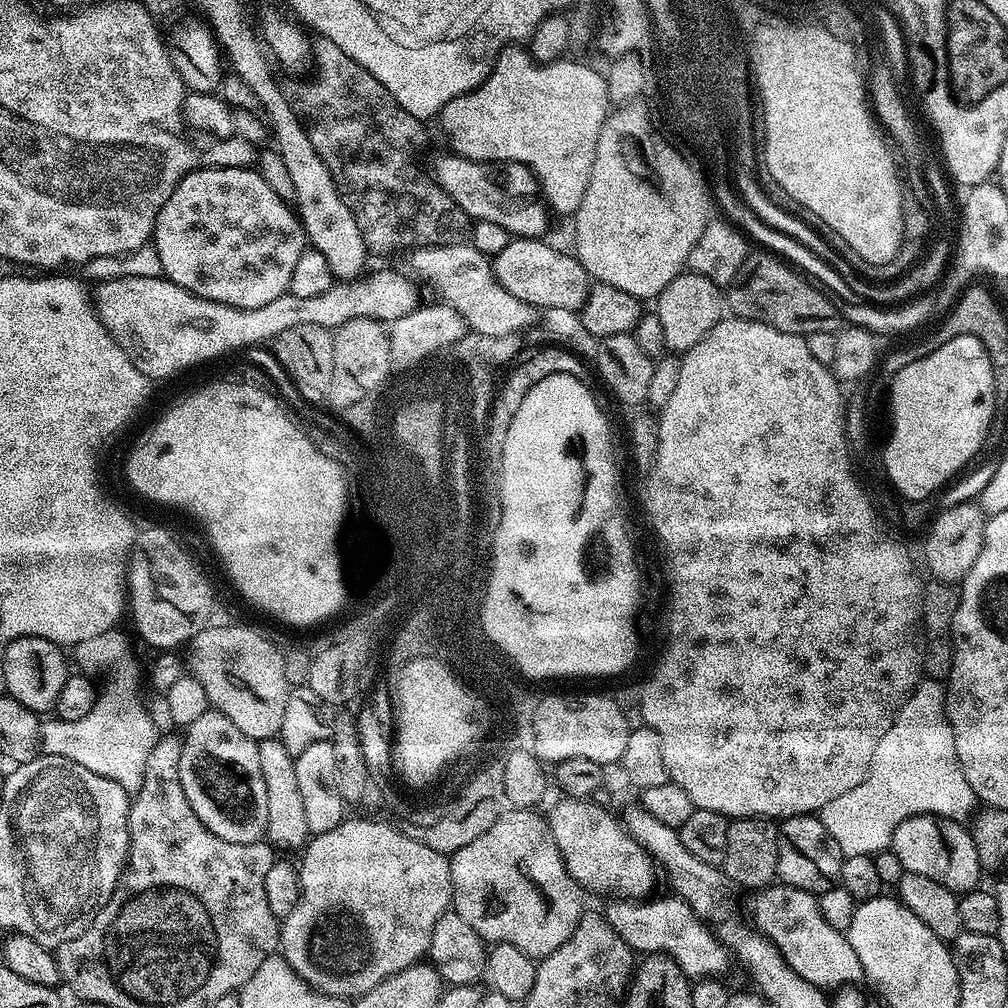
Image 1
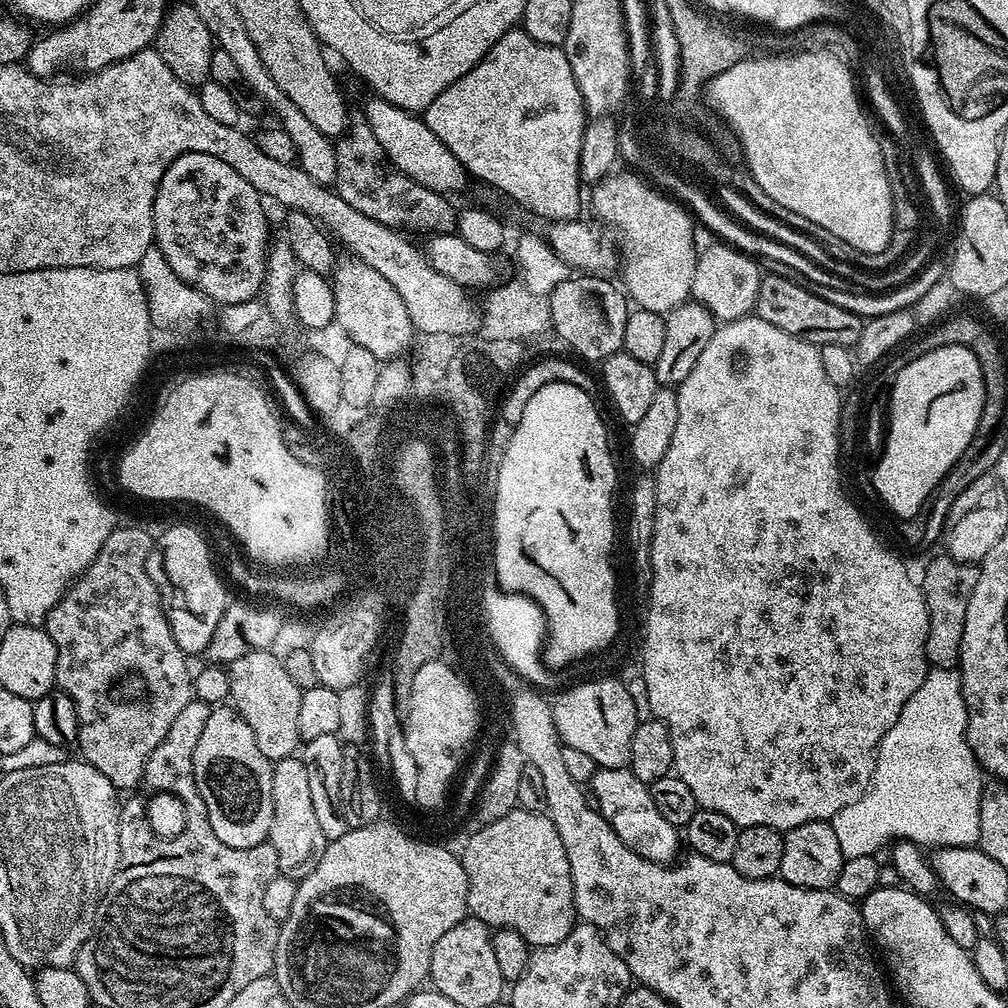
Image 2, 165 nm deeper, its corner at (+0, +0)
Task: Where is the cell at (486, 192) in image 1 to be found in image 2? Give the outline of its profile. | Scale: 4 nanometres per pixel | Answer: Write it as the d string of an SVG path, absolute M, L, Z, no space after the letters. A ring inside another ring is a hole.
M373 95L372 100L364 104L363 121L378 138L378 146L382 146L384 156L401 172L414 182L426 186L430 190L441 194L453 194L464 188L464 183L470 180L464 171L462 162L450 154L447 146L432 133L430 126L424 124L423 119L415 112L407 112L398 106L382 99L381 96Z

